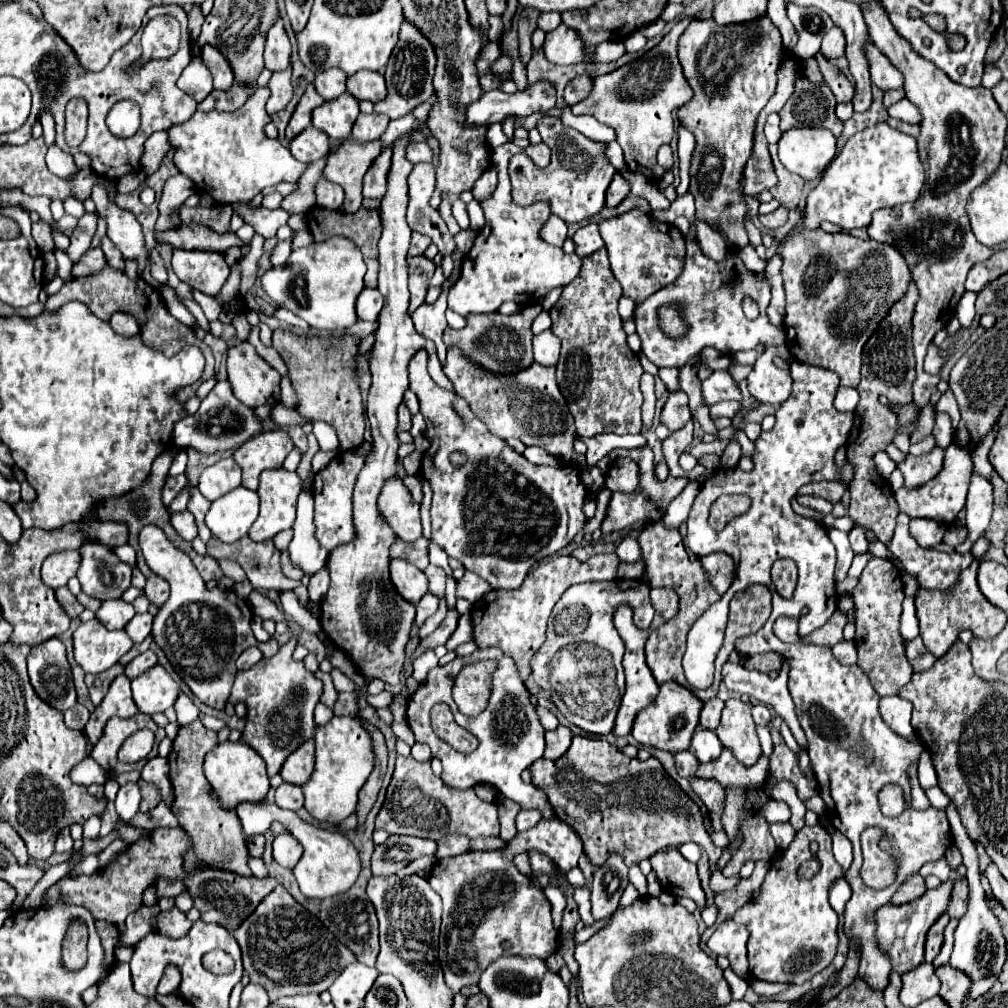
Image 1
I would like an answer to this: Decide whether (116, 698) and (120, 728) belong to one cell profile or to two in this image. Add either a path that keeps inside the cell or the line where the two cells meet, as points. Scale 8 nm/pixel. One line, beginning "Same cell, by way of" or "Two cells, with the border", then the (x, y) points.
Two cells, with the border (92, 745), (96, 744), (101, 738), (103, 729), (109, 719), (116, 716), (131, 718), (138, 712)

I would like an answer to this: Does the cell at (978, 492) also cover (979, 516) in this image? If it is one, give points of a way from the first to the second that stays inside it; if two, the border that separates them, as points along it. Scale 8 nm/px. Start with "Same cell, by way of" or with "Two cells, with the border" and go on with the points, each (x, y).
Same cell, by way of (979, 504)

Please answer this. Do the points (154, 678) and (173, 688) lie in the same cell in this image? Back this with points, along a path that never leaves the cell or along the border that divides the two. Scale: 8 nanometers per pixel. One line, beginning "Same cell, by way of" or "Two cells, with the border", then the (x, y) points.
Same cell, by way of (164, 683)

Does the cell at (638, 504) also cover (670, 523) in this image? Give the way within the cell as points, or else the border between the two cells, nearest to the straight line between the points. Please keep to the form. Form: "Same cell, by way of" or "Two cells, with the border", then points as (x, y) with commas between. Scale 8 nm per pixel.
Two cells, with the border (662, 520), (667, 510), (667, 505), (674, 498), (677, 498), (688, 485), (688, 478)

